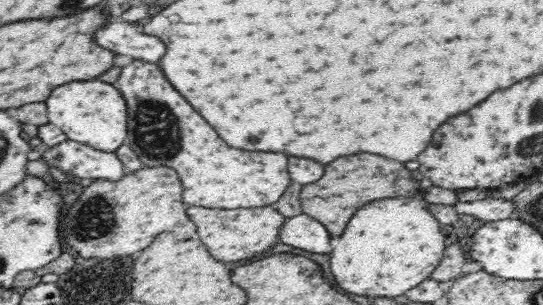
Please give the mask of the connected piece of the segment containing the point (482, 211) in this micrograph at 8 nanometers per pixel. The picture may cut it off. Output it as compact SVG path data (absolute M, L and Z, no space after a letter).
M487 197L473 202L458 201L453 205L457 213L470 214L476 219L488 222L488 220L502 220L514 215L516 203L513 199Z

